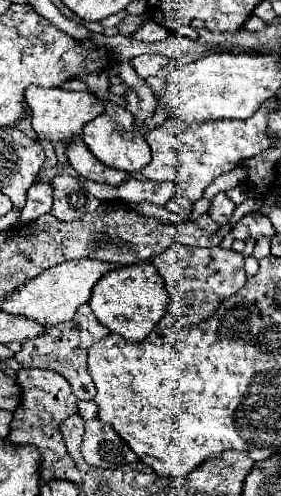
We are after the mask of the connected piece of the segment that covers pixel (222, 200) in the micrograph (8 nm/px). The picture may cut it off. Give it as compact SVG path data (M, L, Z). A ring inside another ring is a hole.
M219 192L219 194L211 200L211 206L209 206L209 212L207 212L207 214L209 214L219 226L227 226L233 210L235 210L235 204L231 202L231 198L229 198L225 192Z

